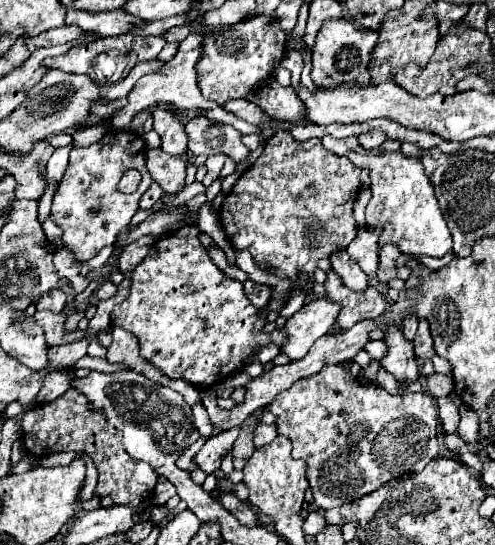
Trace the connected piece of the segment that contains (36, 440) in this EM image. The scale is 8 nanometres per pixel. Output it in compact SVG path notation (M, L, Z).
M68 389L62 397L30 409L22 419L22 433L24 449L34 457L44 457L58 451L84 451L90 455L98 469L96 495L110 495L114 503L130 503L136 507L148 505L150 491L158 481L158 473L148 463L134 461L126 453L118 429L114 429L106 417L102 417L102 411L90 409L86 397L76 393L76 389Z

